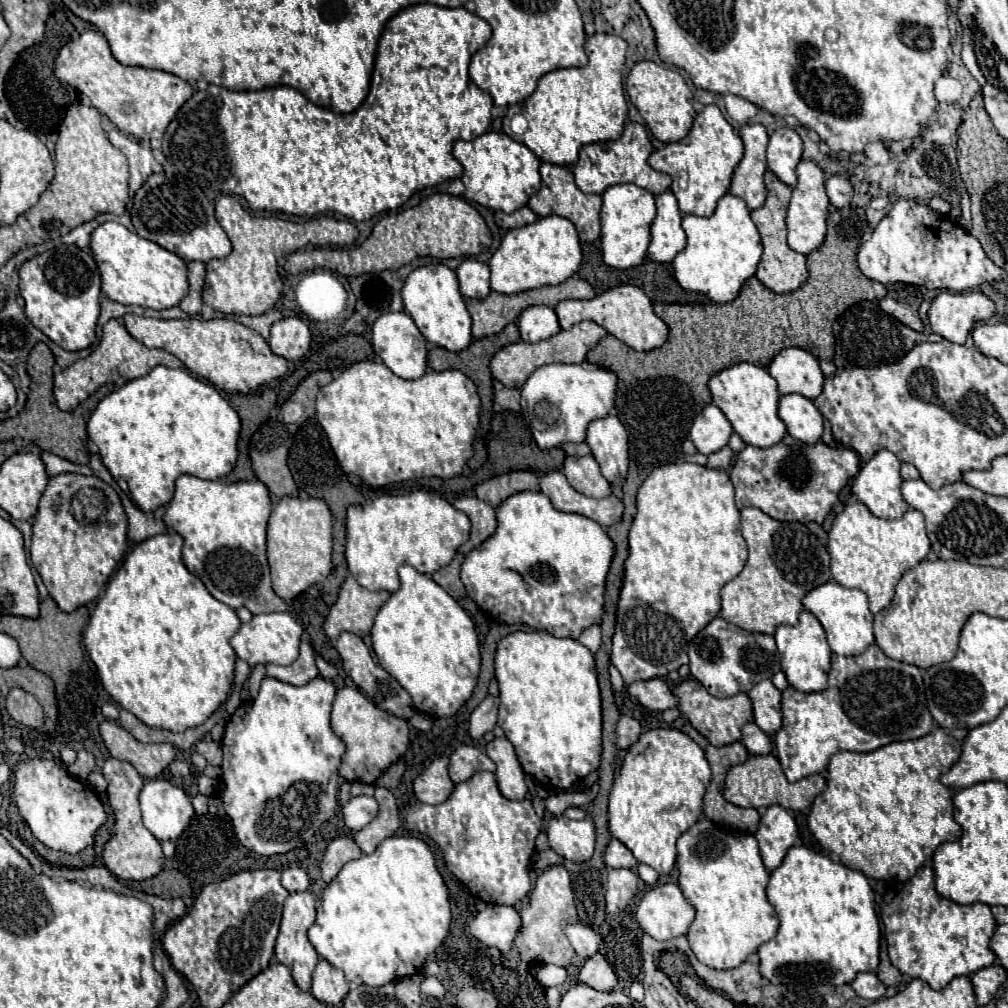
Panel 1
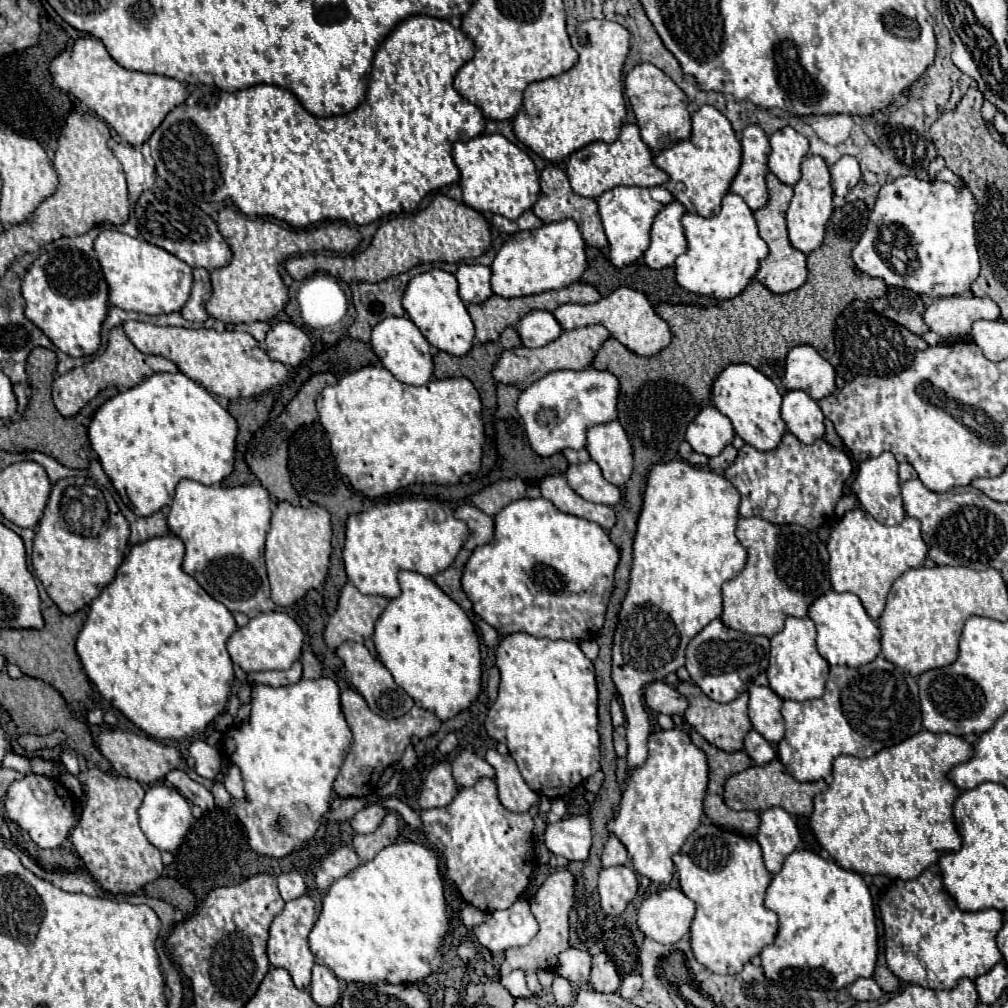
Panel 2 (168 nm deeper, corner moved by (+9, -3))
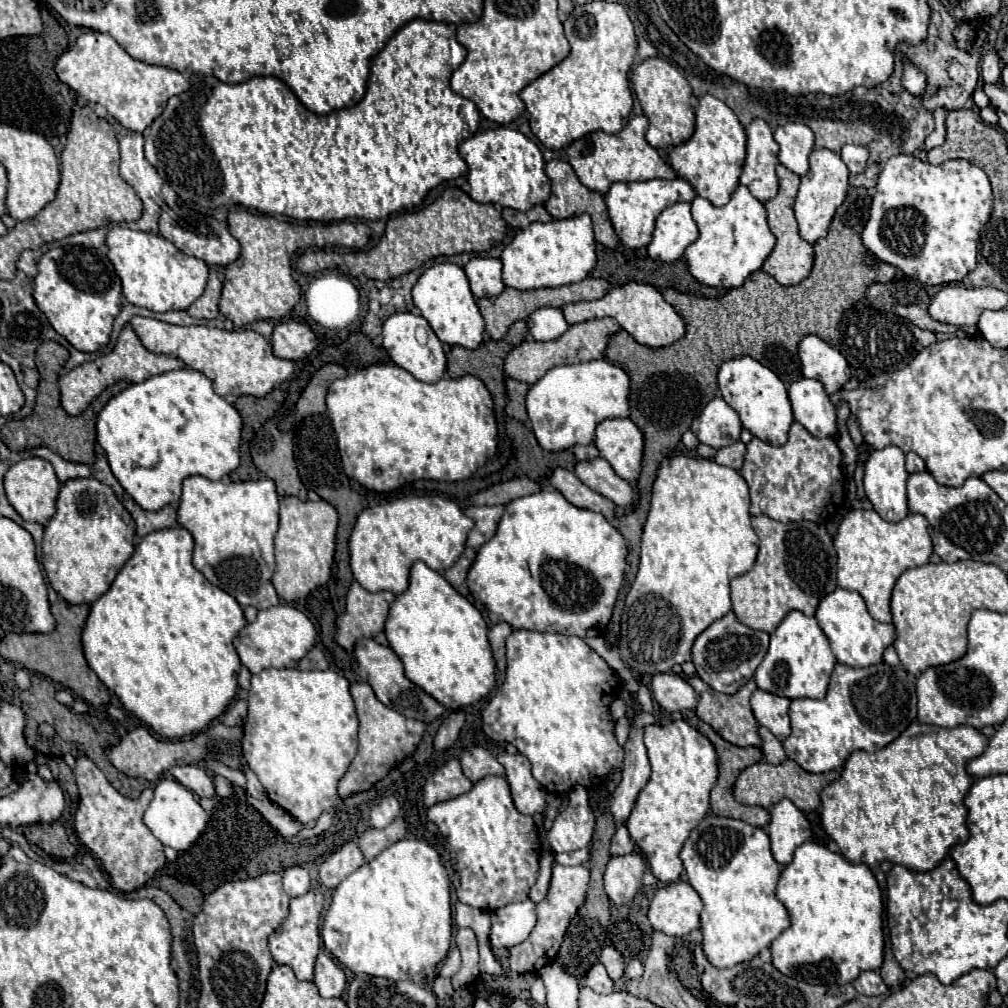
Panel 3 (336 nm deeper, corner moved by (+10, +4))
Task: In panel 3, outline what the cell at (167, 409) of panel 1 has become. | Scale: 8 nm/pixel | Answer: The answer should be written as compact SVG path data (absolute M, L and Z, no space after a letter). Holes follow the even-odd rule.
M183 368L131 384L127 390L111 398L99 412L97 440L107 454L115 478L129 496L145 510L159 510L179 502L185 478L199 474L209 480L221 480L239 466L241 426L239 412L223 396L213 392L213 382L197 370Z

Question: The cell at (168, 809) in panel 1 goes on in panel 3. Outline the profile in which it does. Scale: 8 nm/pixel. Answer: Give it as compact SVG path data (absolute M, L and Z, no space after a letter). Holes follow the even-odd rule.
M163 778L157 784L155 798L145 812L145 824L165 846L171 846L175 850L187 850L203 834L207 822L209 814L199 806L191 790L183 788L183 784L179 784L177 780L167 780L167 778Z

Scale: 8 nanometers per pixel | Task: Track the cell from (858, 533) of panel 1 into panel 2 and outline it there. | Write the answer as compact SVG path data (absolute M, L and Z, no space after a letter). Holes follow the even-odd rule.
M864 509L846 511L838 525L832 529L828 537L828 553L830 553L830 583L834 591L850 591L860 597L866 613L876 621L884 607L886 595L892 589L896 577L904 571L918 567L926 559L928 547L920 537L920 521L914 517L904 517L902 523L888 527L878 523Z

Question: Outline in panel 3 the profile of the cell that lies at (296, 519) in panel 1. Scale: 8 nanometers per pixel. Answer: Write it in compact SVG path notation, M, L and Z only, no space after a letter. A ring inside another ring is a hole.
M295 496L281 500L281 520L275 534L275 574L273 586L285 602L307 598L311 590L331 580L331 566L335 560L335 534L337 534L337 510L325 502L301 502Z

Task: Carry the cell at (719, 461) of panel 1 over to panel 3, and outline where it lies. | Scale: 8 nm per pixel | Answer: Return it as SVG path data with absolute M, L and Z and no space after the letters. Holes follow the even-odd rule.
M735 442L731 446L725 446L721 450L717 450L715 462L721 466L729 466L739 470L743 466L743 456L745 456L745 444L743 442Z

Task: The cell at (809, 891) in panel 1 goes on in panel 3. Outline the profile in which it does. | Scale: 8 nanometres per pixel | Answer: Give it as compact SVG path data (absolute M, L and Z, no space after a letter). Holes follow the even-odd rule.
M805 842L795 850L793 862L781 872L777 898L787 906L791 926L773 940L773 966L795 980L809 984L849 984L865 970L879 970L883 964L883 898L877 878L867 864L851 864L841 854L821 844Z

